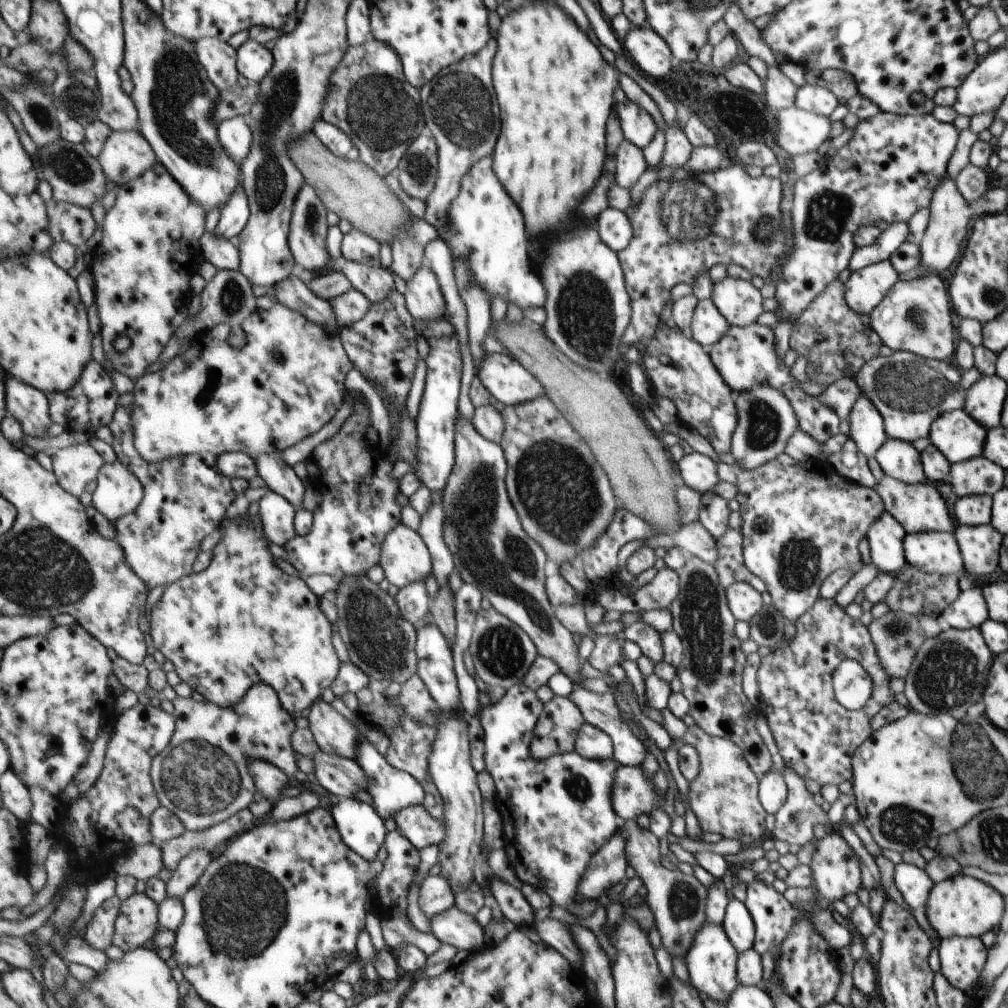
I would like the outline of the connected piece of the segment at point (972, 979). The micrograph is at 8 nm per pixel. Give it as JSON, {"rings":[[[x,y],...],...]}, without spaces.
{"rings":[[[979,937],[942,938],[938,944],[940,973],[963,993],[977,982],[985,968],[985,946]]]}

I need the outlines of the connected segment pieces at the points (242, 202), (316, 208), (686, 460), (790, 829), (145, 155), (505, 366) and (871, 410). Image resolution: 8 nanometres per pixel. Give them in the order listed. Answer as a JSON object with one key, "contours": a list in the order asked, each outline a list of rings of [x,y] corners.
{"contours":[[[[240,180],[240,187],[231,197],[229,204],[221,211],[214,233],[221,239],[237,240],[250,219],[250,204],[245,187]]],[[[305,184],[294,206],[292,229],[289,238],[290,247],[296,262],[312,273],[320,273],[319,279],[322,279],[327,273],[341,272],[339,270],[339,264],[341,264],[339,258],[334,263],[331,254],[329,254],[329,248],[327,248],[327,234],[329,234],[329,224],[327,224],[328,210],[328,206],[322,201],[315,187]]],[[[701,453],[684,455],[678,460],[677,465],[683,484],[700,495],[710,492],[718,484],[716,463],[707,455]]],[[[785,767],[782,777],[788,794],[782,808],[774,814],[775,824],[771,837],[783,840],[789,845],[803,846],[813,838],[813,827],[816,824],[821,823],[827,828],[826,812],[819,810],[819,806],[805,789],[803,779],[793,770]]],[[[113,131],[98,159],[116,188],[144,175],[158,161],[139,131]]],[[[485,352],[478,366],[478,378],[488,392],[505,405],[516,405],[544,392],[538,379],[506,352]]],[[[859,395],[847,416],[848,436],[866,458],[873,457],[885,444],[885,424],[877,407],[865,395]]]]}

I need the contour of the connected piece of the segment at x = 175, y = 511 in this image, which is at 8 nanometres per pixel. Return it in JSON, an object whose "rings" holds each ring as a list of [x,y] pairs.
{"rings":[[[129,391],[120,396],[118,412],[114,414],[114,421],[109,425],[113,432],[113,448],[121,462],[124,462],[142,480],[144,484],[144,499],[127,520],[115,523],[115,539],[126,550],[126,562],[148,584],[148,590],[155,586],[167,587],[174,582],[181,581],[183,577],[193,573],[193,564],[199,556],[201,544],[205,536],[220,528],[225,519],[225,508],[233,504],[237,498],[232,478],[223,474],[218,467],[217,455],[211,453],[197,453],[181,455],[158,463],[149,462],[139,452],[135,444],[133,413],[136,396]]]}

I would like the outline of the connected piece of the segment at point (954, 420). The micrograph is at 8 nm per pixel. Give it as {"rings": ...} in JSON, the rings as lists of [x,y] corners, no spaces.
{"rings":[[[963,409],[950,410],[943,413],[931,424],[928,433],[930,444],[938,449],[951,461],[951,464],[979,457],[985,448],[986,428]]]}

